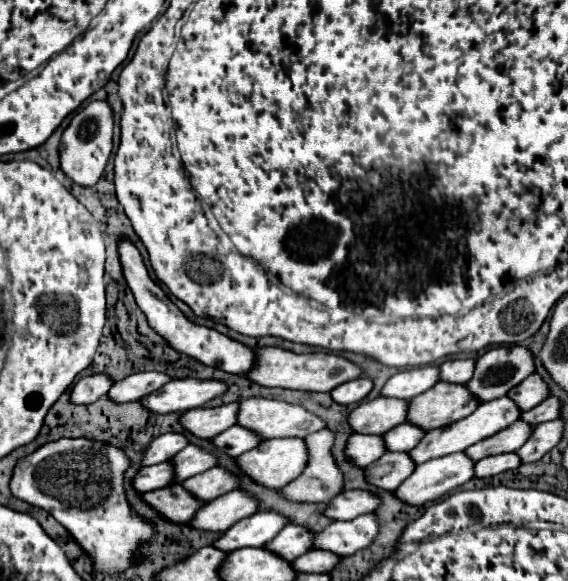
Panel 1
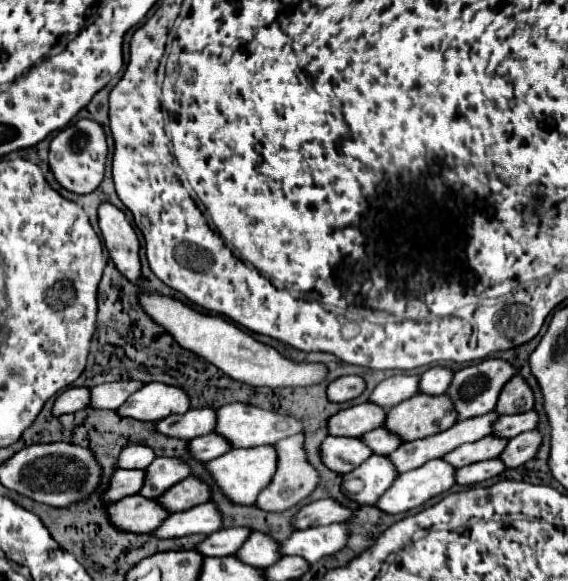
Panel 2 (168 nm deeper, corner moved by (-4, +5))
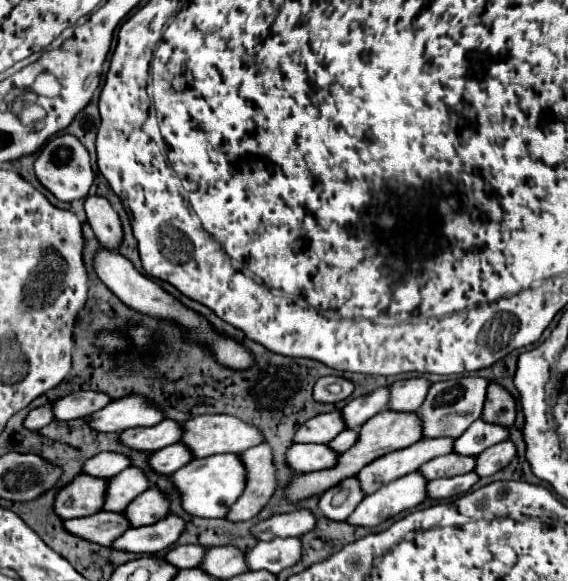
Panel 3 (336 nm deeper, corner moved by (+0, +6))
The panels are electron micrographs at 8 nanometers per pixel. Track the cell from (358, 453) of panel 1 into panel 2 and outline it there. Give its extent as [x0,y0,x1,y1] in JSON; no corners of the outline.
[322,437,372,473]

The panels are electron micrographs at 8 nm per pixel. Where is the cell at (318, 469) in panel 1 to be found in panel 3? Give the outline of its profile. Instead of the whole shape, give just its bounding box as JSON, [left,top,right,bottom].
[226,444,276,522]

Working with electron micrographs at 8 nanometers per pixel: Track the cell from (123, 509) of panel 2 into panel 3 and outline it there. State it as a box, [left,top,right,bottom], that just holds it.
[64,512,128,546]

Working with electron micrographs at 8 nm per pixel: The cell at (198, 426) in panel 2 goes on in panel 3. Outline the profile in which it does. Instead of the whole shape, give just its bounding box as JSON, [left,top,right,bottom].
[118,420,180,452]

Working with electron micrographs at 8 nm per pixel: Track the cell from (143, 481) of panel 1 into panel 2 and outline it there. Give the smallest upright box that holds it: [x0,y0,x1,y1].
[104,469,146,503]

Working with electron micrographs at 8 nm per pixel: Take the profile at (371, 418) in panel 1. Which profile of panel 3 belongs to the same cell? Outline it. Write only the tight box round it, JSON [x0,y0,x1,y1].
[294,412,344,444]

